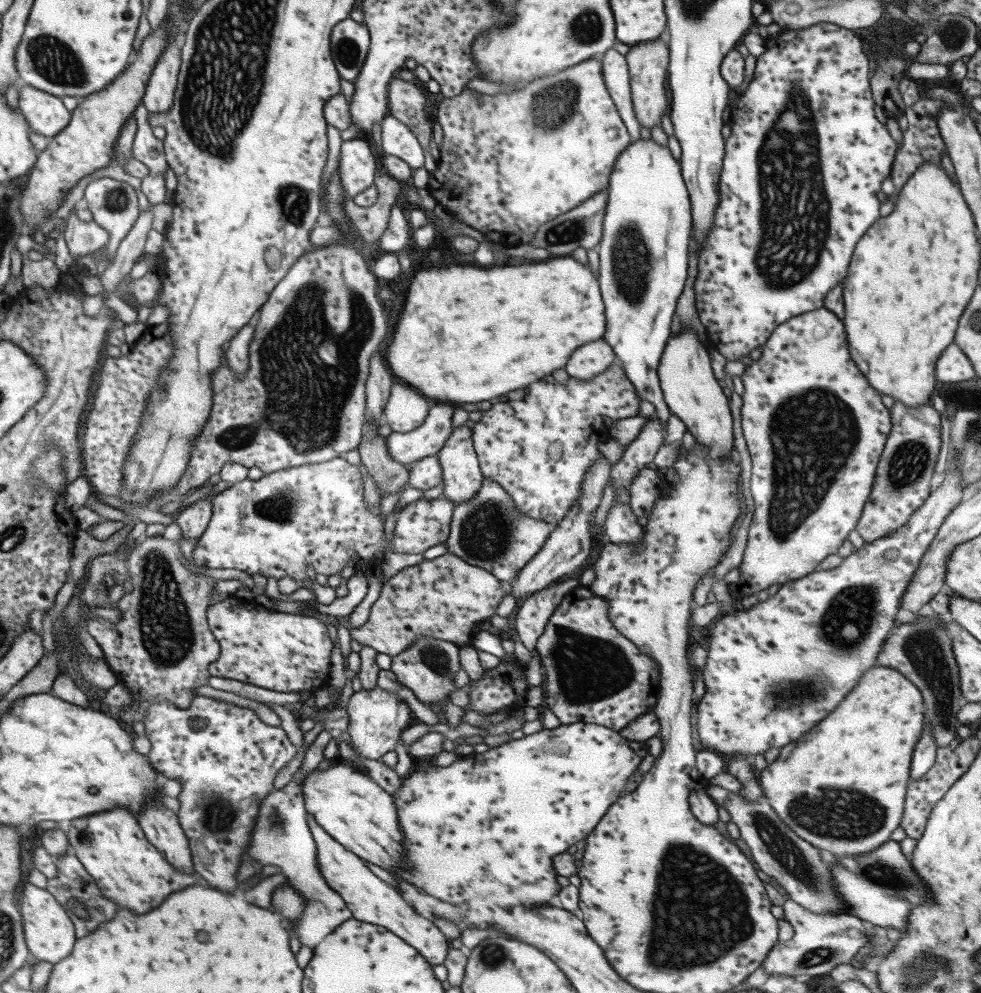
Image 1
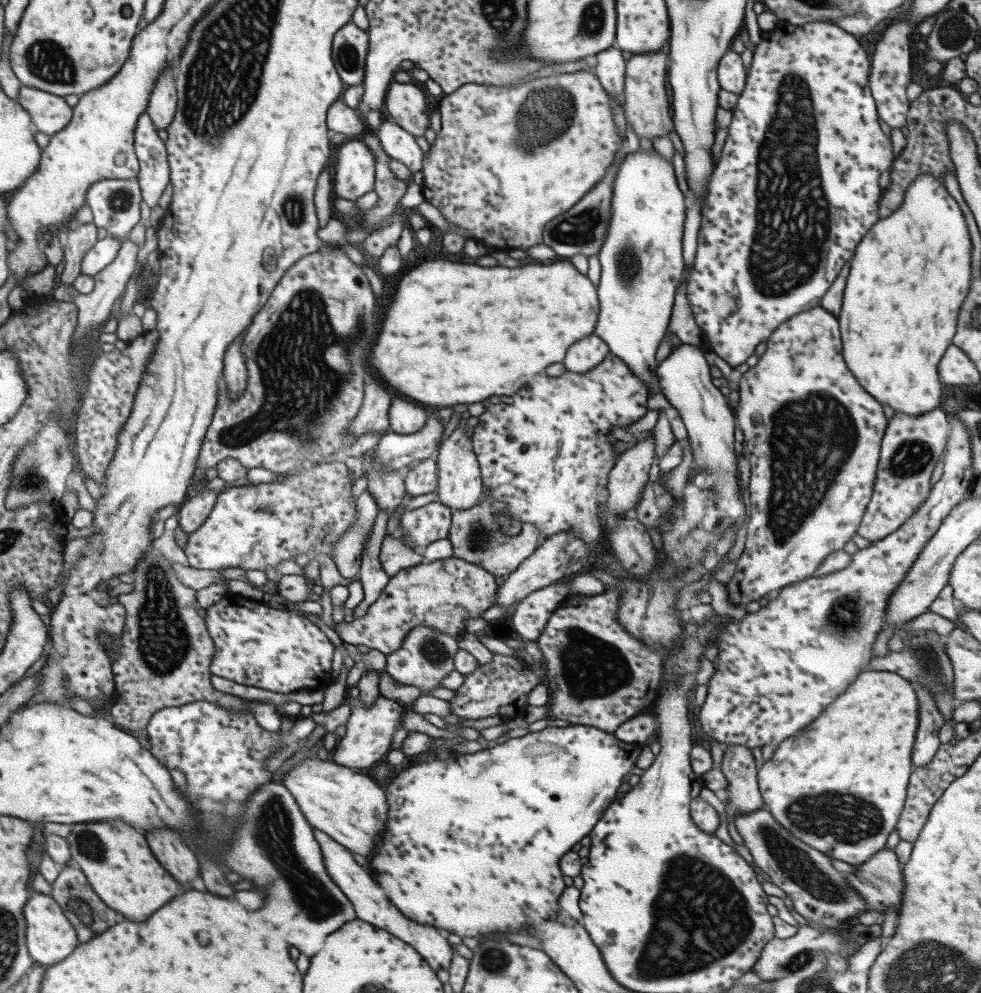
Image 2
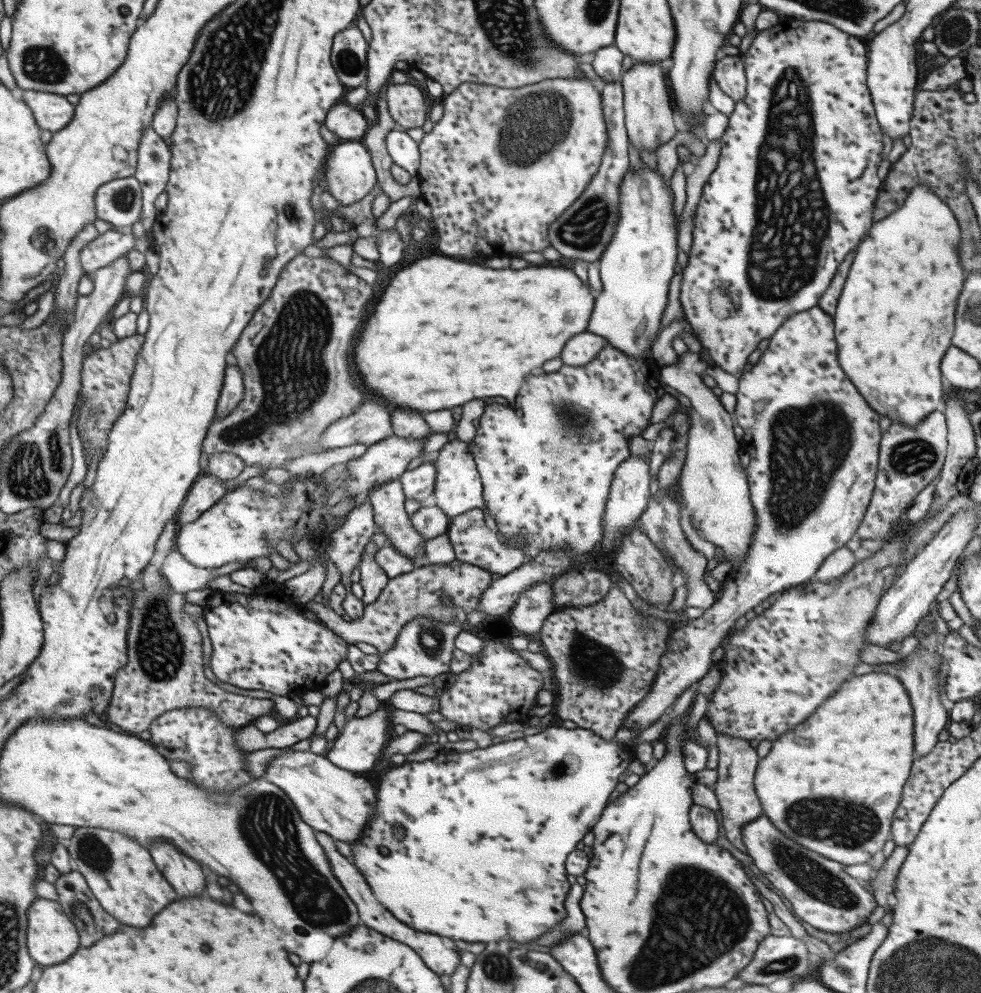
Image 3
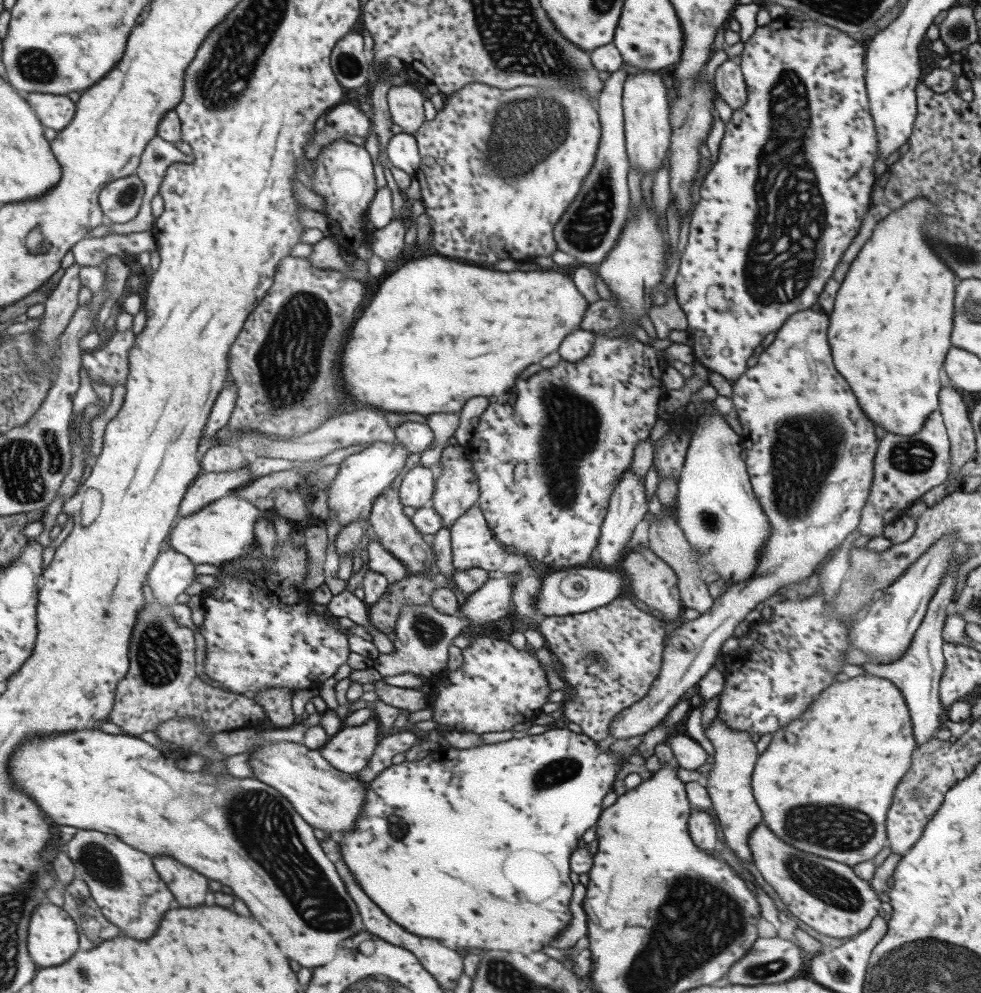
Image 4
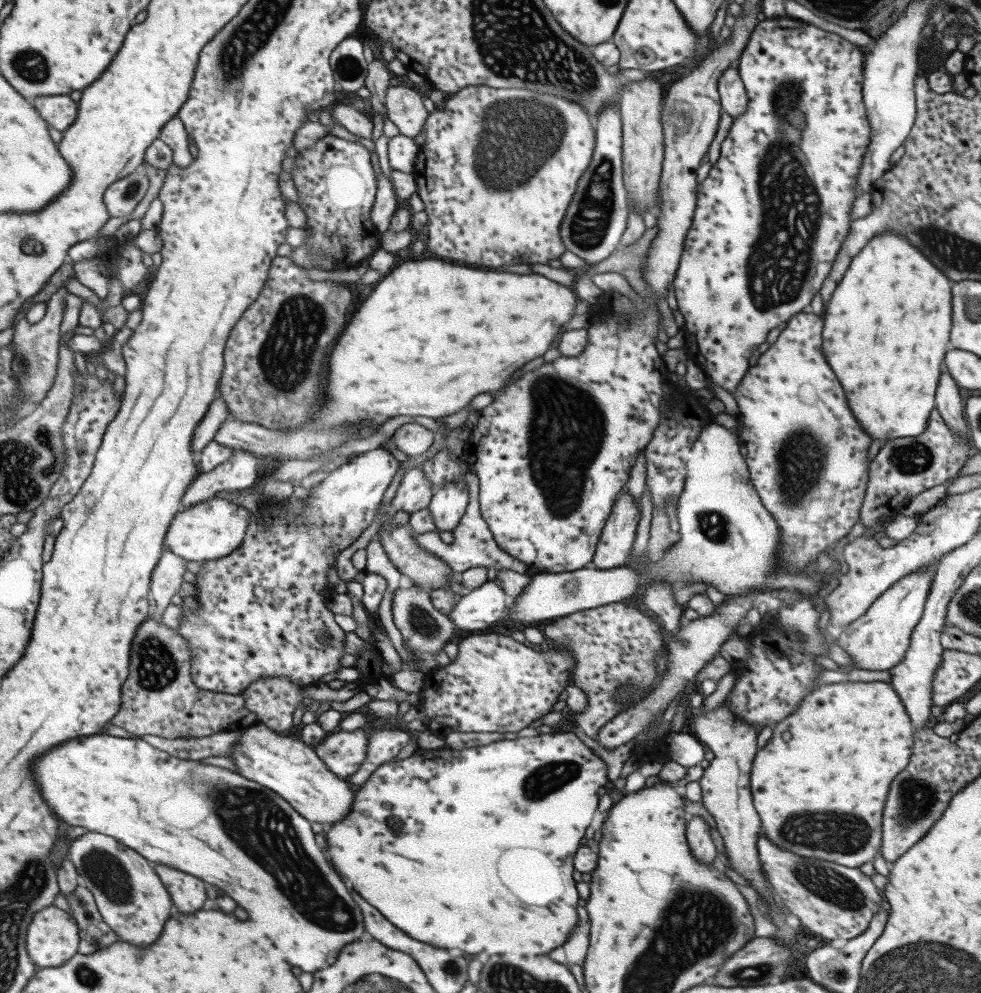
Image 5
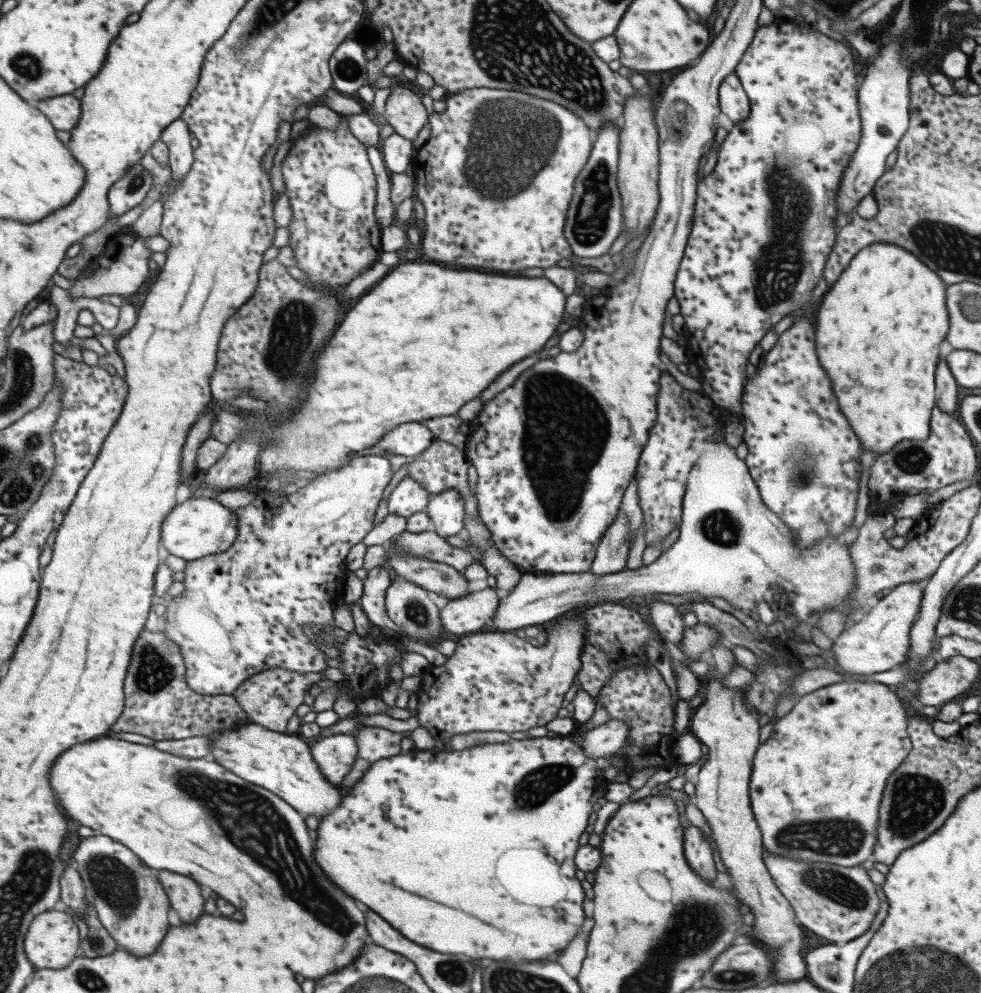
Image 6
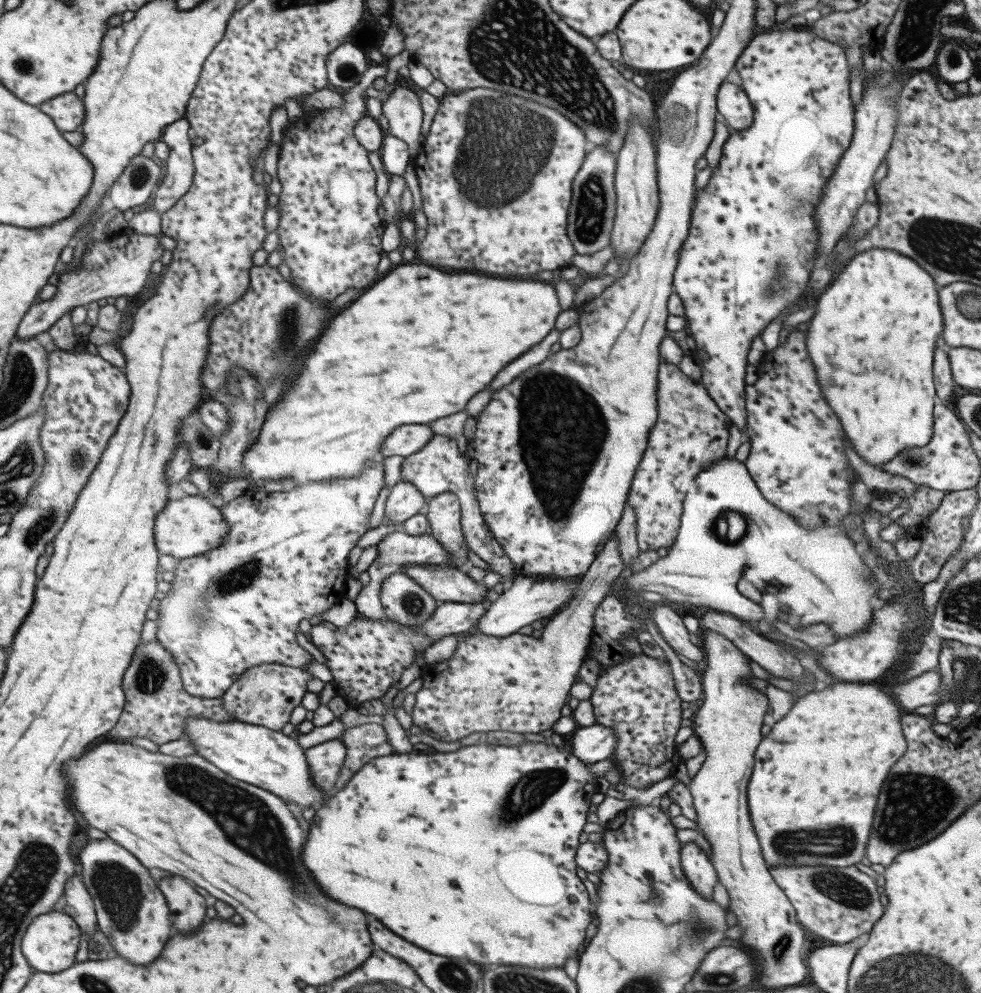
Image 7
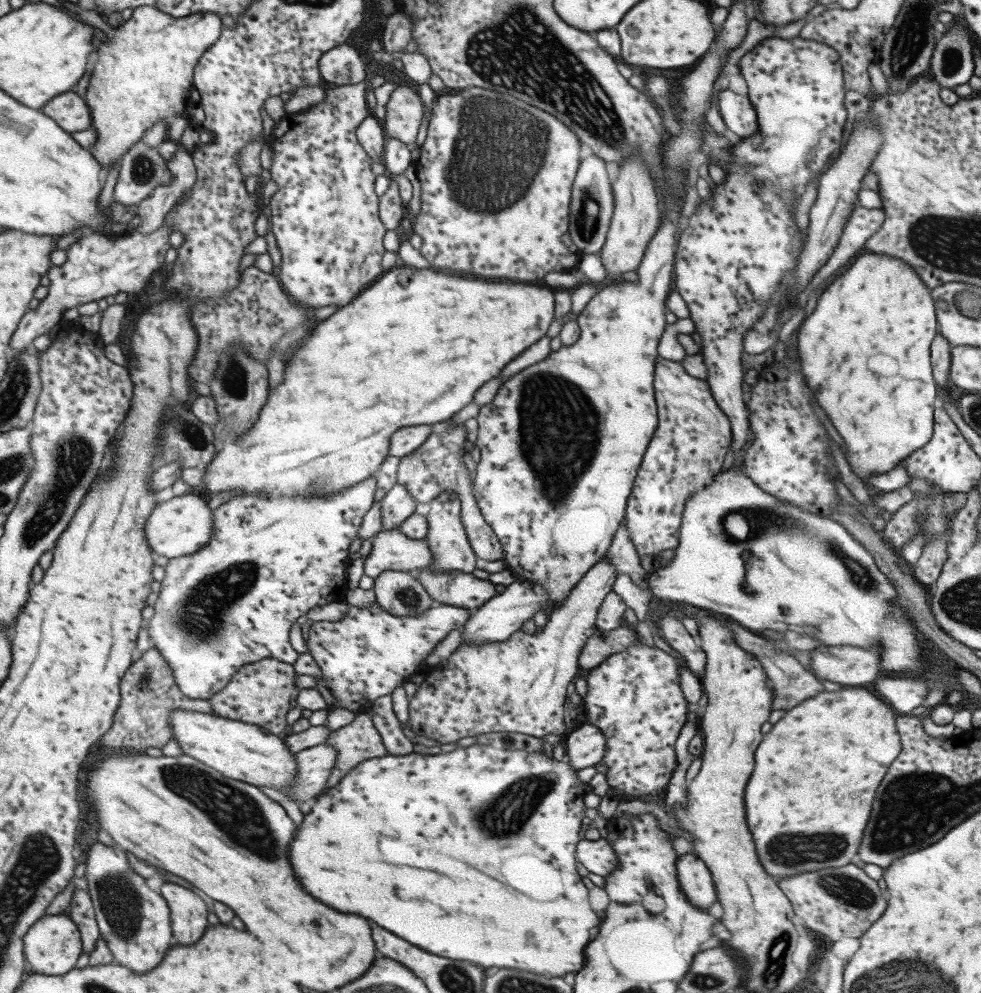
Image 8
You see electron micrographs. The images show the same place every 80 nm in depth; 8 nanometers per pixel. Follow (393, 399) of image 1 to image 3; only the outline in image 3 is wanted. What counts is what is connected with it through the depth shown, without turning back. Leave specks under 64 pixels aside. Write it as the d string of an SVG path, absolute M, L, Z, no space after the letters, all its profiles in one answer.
M403 407L390 409L390 426L392 434L398 437L425 439L431 432L422 414Z

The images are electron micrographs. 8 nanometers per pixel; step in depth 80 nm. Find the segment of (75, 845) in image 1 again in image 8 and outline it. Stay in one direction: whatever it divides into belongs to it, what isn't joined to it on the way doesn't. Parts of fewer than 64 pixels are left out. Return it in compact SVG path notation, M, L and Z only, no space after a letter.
M93 843L81 861L83 887L94 908L98 933L111 951L113 962L137 974L155 968L165 950L175 944L164 898L149 889L145 879L129 867L124 851L115 844Z

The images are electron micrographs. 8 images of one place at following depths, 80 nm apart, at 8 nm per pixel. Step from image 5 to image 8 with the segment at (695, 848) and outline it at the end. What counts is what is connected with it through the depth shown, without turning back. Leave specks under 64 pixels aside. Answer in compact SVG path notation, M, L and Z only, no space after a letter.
M693 853L679 855L676 859L678 885L693 906L707 911L716 900L716 892L709 869Z

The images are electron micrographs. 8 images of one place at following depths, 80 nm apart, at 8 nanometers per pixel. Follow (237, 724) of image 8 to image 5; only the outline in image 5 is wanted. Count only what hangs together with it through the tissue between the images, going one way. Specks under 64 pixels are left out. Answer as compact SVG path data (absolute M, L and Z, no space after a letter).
M252 721L249 725L241 728L240 737L226 757L233 760L238 768L237 773L243 778L272 790L277 796L288 802L299 816L309 822L318 822L322 826L323 824L335 824L350 812L352 802L354 802L356 787L351 786L346 779L337 778L336 774L327 770L327 766L315 754L312 746L289 736L279 736L263 723Z

